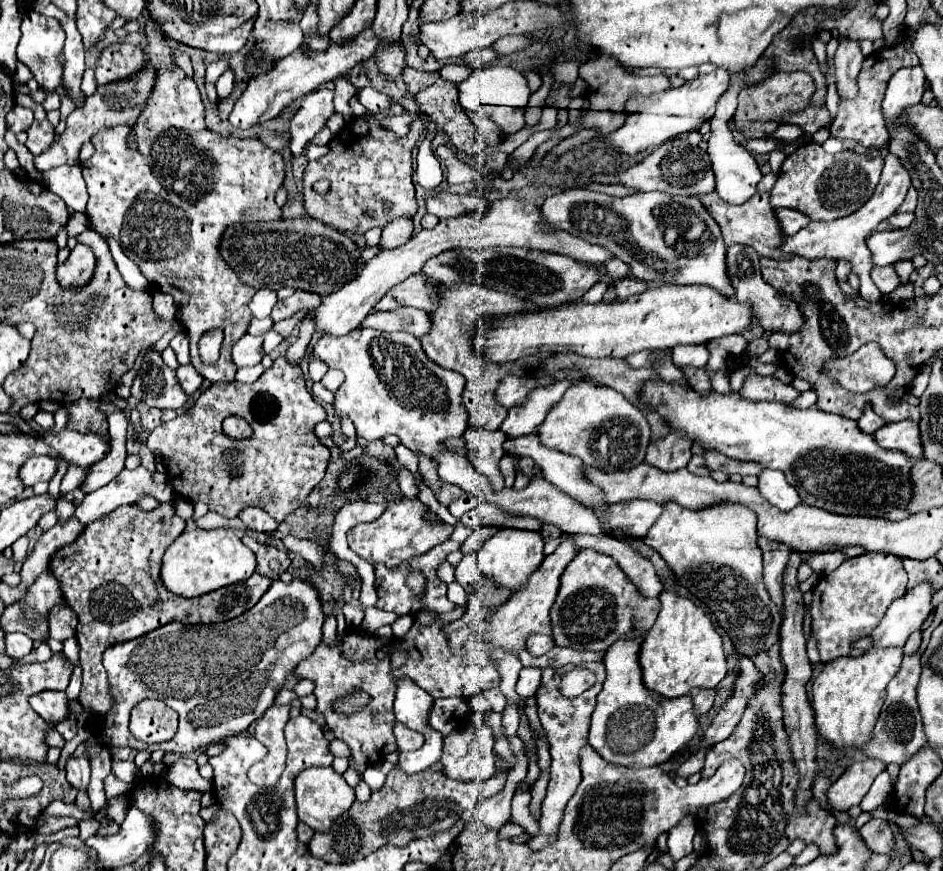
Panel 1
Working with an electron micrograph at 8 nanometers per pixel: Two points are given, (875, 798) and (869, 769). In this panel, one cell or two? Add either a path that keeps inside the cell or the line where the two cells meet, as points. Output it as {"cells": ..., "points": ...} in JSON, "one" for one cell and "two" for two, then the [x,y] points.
{"cells":"two","points":[[860,804],[869,792],[877,775],[885,770]]}

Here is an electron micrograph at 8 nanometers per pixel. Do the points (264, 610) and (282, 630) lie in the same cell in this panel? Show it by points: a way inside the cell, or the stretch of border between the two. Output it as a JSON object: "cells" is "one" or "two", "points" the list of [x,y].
{"cells":"one","points":[[272,623]]}

